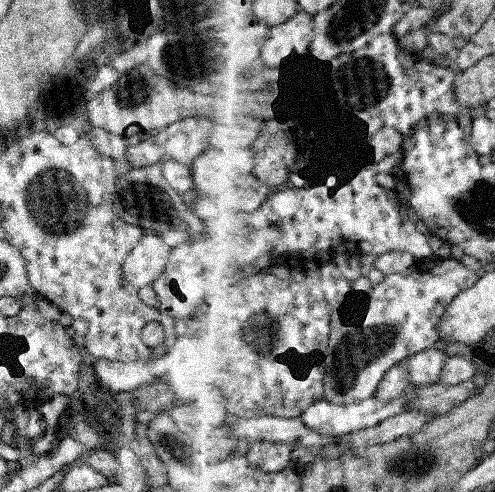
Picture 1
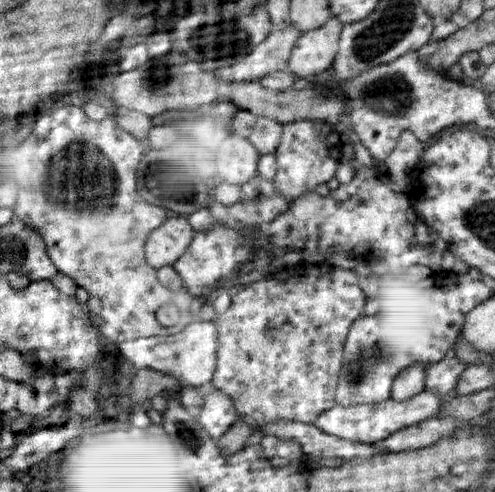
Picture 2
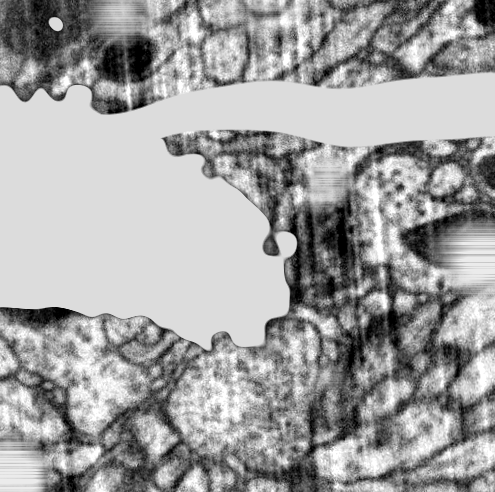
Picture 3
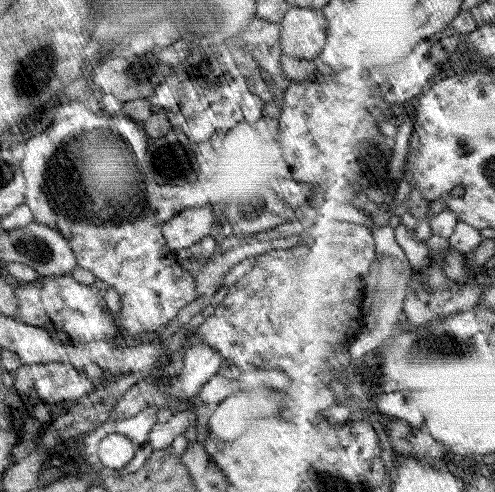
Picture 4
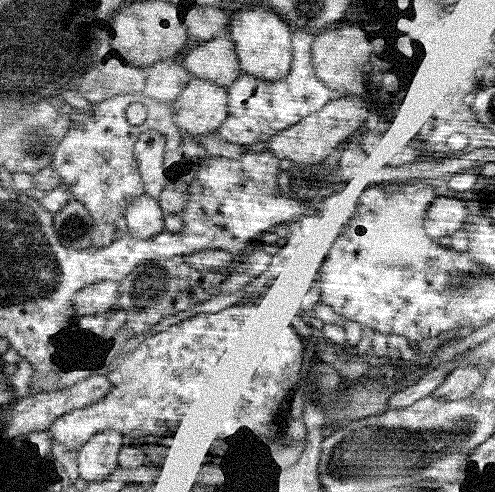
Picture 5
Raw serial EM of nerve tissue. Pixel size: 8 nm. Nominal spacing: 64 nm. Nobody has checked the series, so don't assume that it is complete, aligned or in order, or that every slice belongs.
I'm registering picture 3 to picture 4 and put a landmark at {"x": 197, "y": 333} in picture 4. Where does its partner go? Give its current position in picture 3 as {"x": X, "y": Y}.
{"x": 148, "y": 419}

